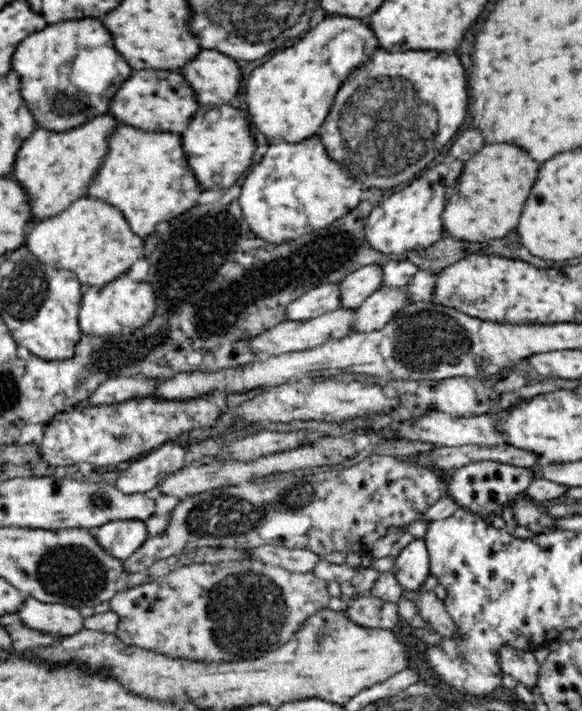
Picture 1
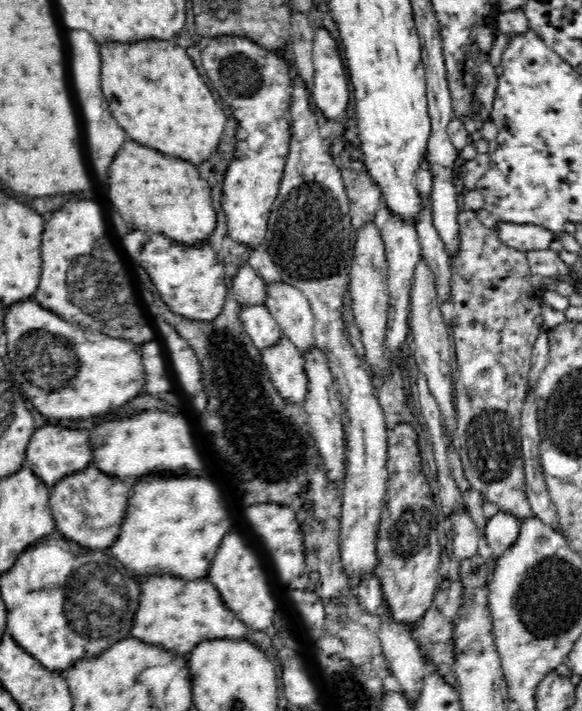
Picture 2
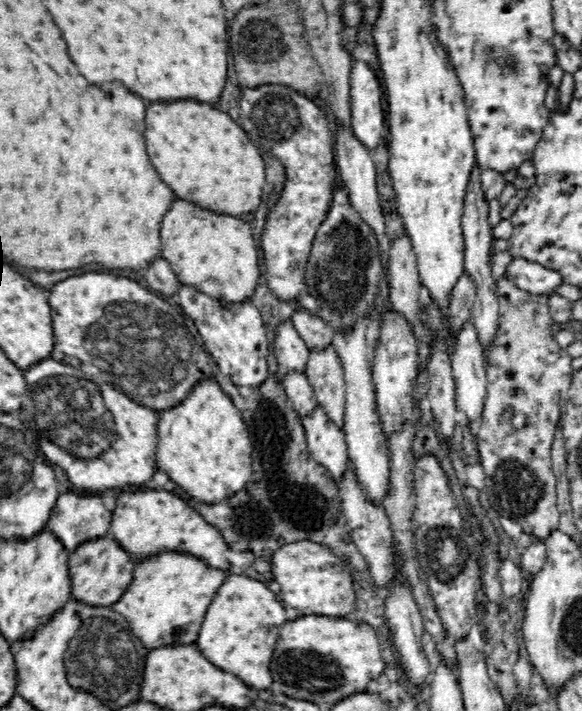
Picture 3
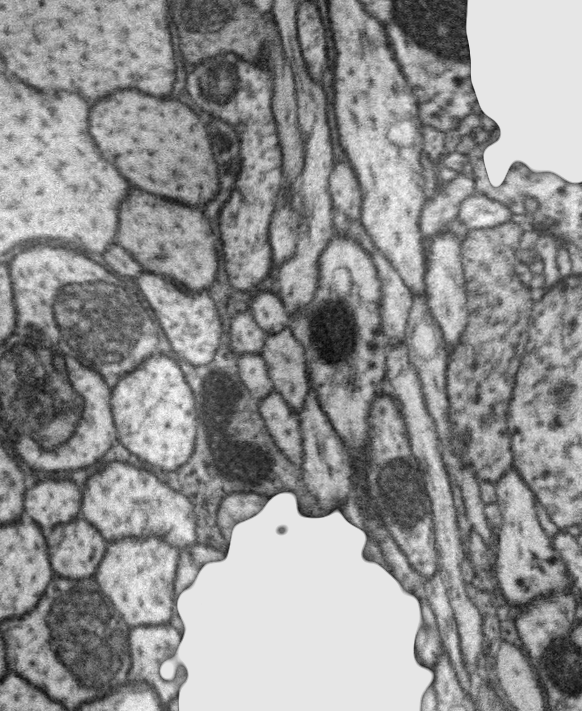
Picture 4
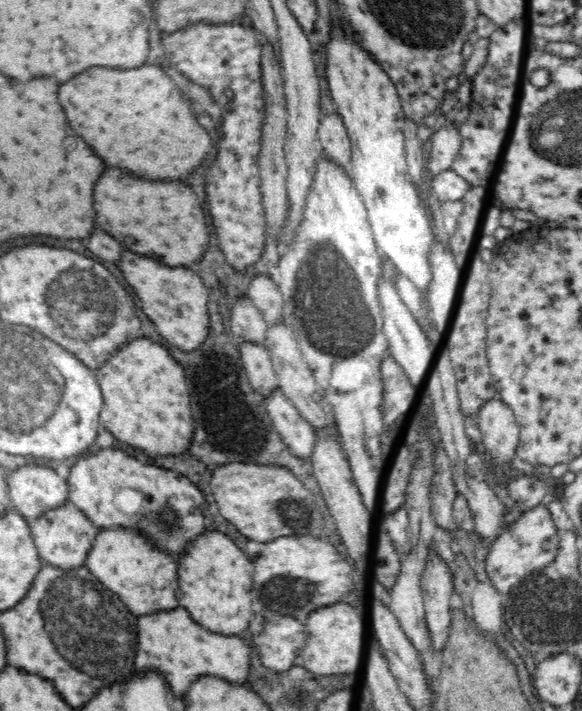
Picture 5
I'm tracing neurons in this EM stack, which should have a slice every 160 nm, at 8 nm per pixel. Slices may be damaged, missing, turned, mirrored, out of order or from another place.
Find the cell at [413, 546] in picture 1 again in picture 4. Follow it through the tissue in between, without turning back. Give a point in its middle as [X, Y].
[478, 213]

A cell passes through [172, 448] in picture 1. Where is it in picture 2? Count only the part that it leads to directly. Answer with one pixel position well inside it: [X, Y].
[465, 537]

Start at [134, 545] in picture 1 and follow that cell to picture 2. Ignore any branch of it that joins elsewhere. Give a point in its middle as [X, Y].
[501, 530]

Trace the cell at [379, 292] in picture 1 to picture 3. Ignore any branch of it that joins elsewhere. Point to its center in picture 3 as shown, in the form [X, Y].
[324, 369]

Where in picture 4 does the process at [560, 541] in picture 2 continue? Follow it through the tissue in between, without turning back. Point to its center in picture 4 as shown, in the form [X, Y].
[523, 541]

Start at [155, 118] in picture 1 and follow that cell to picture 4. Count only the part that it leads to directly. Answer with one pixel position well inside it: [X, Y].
[76, 551]

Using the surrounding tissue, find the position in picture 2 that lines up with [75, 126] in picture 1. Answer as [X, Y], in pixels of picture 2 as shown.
[122, 580]

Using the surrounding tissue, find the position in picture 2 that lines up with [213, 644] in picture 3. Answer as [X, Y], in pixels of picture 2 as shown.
[222, 593]

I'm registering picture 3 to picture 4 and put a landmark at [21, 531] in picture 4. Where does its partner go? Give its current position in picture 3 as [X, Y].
[41, 561]

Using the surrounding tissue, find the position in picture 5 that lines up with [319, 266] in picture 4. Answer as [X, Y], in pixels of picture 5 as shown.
[313, 235]

